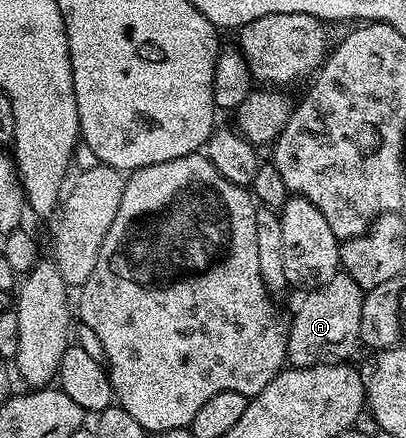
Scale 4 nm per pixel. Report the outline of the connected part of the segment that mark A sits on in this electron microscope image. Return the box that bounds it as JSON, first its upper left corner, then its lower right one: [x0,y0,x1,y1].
[287,273,365,367]

